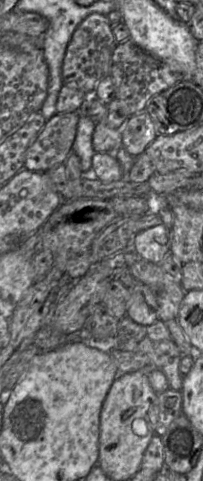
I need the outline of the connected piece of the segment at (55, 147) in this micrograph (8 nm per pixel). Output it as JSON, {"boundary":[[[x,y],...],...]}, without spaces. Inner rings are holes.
{"boundary":[[[66,112],[48,119],[25,155],[24,169],[47,172],[62,164],[72,151],[79,112]]]}

